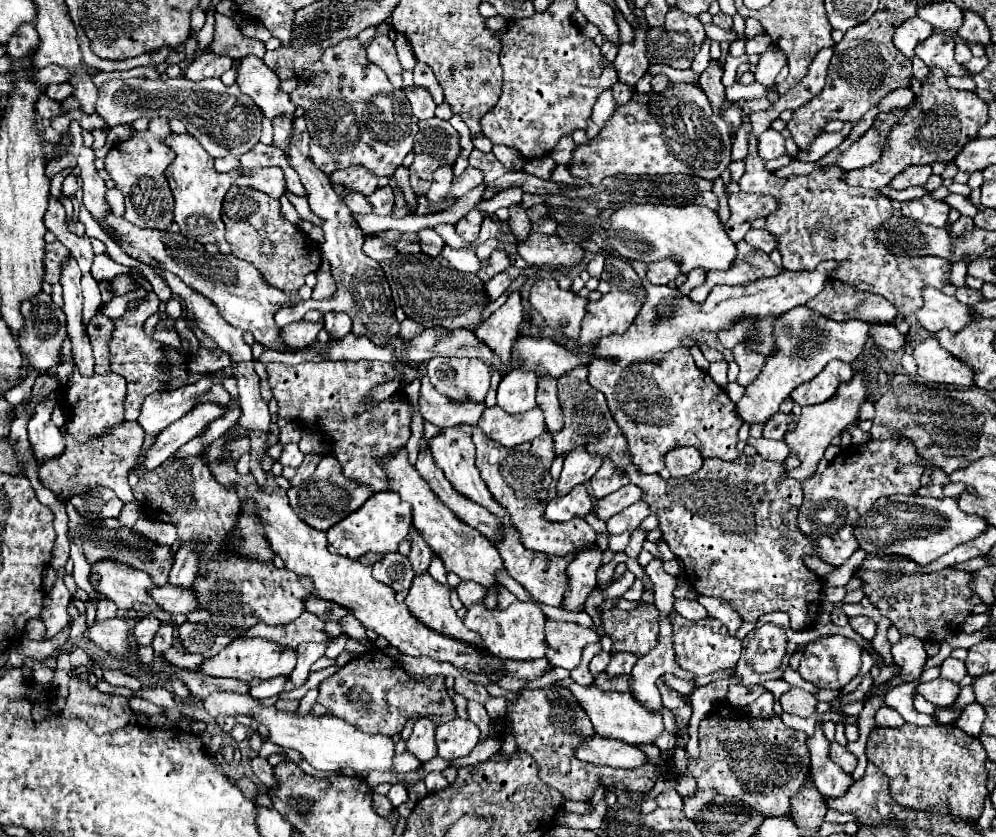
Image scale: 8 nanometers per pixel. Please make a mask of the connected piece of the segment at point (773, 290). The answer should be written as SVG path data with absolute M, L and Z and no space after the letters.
M824 261L814 271L784 271L784 275L776 275L772 279L762 279L762 281L754 281L748 285L736 285L736 287L716 285L702 305L692 303L690 297L680 295L678 289L646 283L644 287L648 293L646 303L640 309L634 323L630 325L630 329L624 335L612 335L604 339L604 343L598 343L594 351L598 357L616 359L618 363L624 363L628 367L636 361L646 361L658 353L672 351L672 347L682 345L684 337L698 339L706 333L718 333L720 329L728 329L730 323L734 323L738 317L766 317L768 313L770 315L786 313L798 305L804 305L808 297L810 299L816 297L824 289L824 285L832 279L832 273L836 271L836 267L840 267L840 263Z

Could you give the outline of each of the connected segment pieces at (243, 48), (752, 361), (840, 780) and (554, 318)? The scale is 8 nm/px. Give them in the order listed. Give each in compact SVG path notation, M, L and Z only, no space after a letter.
M214 15L214 17L214 39L210 43L210 53L226 55L230 59L244 59L248 55L254 55L260 59L264 57L266 49L262 41L244 37L238 25L232 21L232 17L226 17L226 15Z
M744 343L736 345L736 349L732 353L734 353L734 361L740 367L740 373L738 373L736 383L740 383L742 387L748 387L760 375L762 367L764 367L764 357L762 355L756 355L754 351L748 351L744 347Z
M816 725L816 733L812 739L808 739L808 749L810 749L810 769L816 771L816 789L822 793L824 799L836 799L842 797L850 785L852 777L840 771L836 763L830 761L828 757L828 739L822 733L822 725Z
M538 277L530 289L530 307L542 315L548 327L560 329L568 339L578 337L586 305L586 297L562 291L556 281L548 277Z

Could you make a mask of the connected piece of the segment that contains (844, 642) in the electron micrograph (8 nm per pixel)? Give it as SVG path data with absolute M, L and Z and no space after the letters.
M828 635L806 647L798 673L818 689L842 689L860 671L860 645L842 635Z

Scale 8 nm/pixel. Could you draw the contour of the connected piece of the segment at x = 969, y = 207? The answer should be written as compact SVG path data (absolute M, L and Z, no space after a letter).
M948 195L944 201L956 201L956 209L960 209L964 215L974 217L974 213L978 213L978 209L964 195Z

